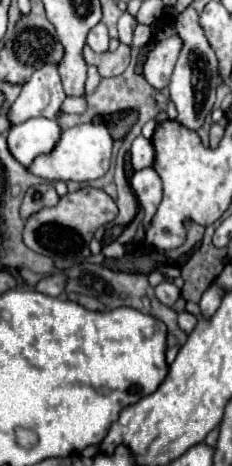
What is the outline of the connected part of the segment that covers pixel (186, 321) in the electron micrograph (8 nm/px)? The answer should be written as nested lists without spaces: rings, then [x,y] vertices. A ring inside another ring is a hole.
[[[180,312],[180,316],[178,316],[178,324],[180,324],[180,328],[182,328],[186,334],[190,334],[190,332],[194,330],[196,322],[198,322],[196,316],[190,314],[190,312]]]

